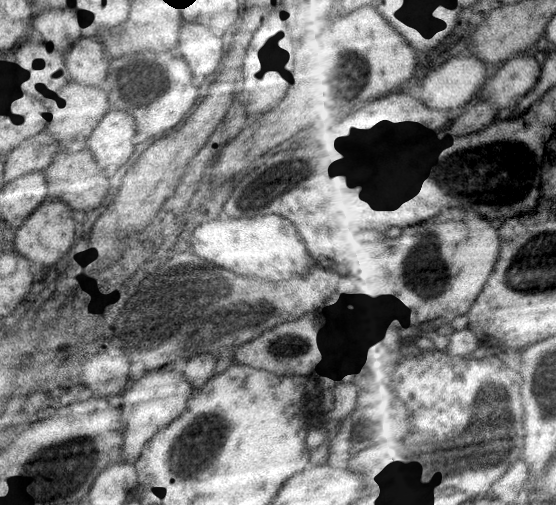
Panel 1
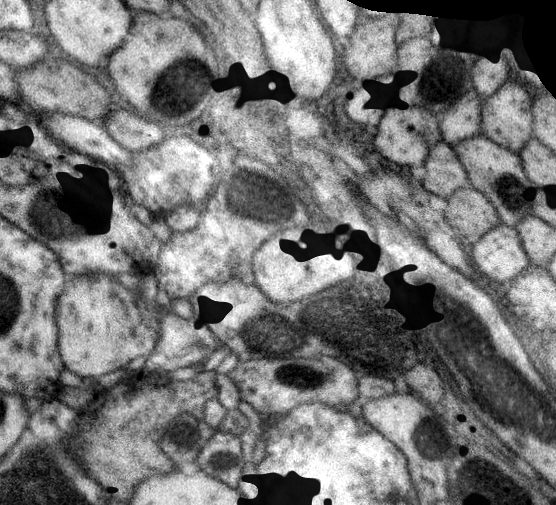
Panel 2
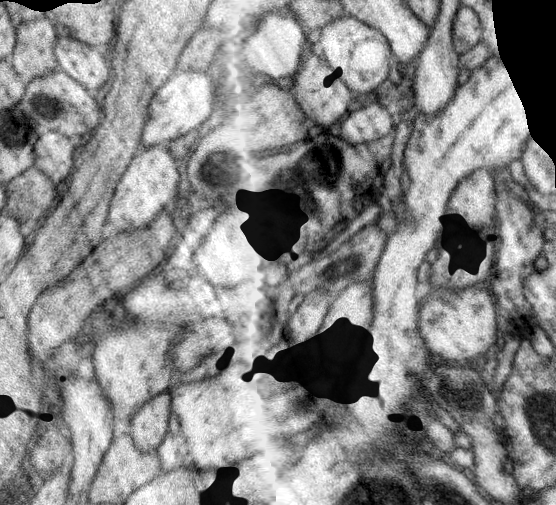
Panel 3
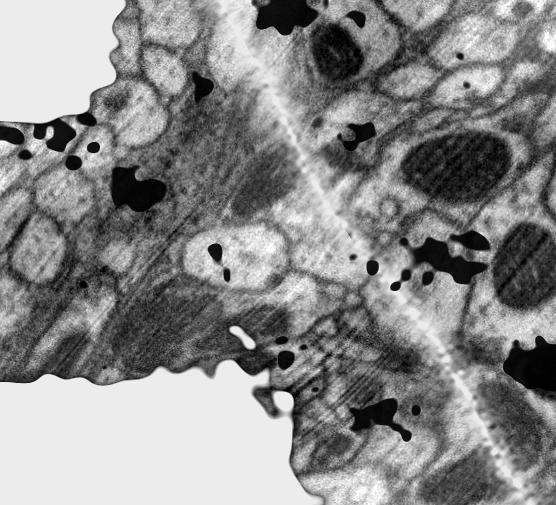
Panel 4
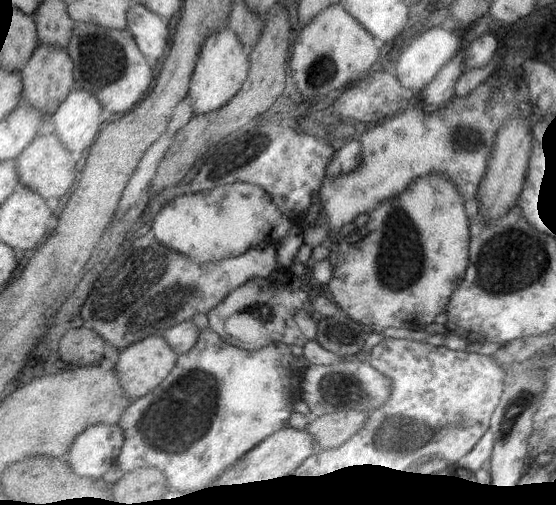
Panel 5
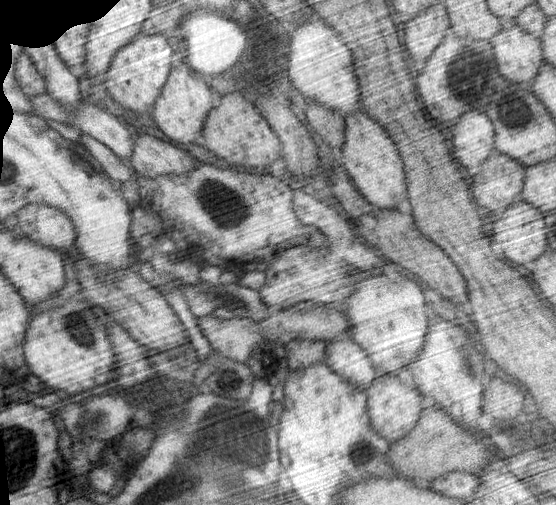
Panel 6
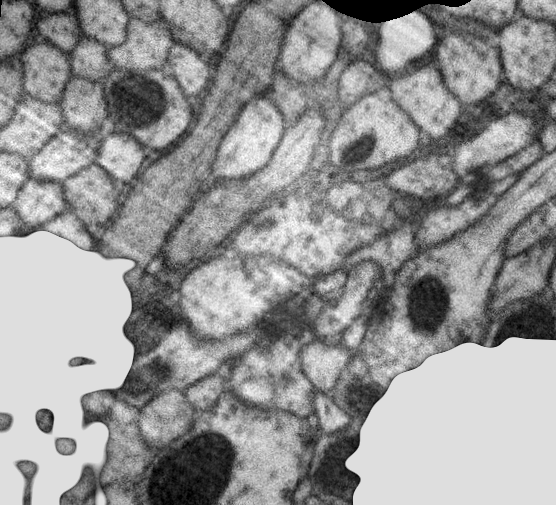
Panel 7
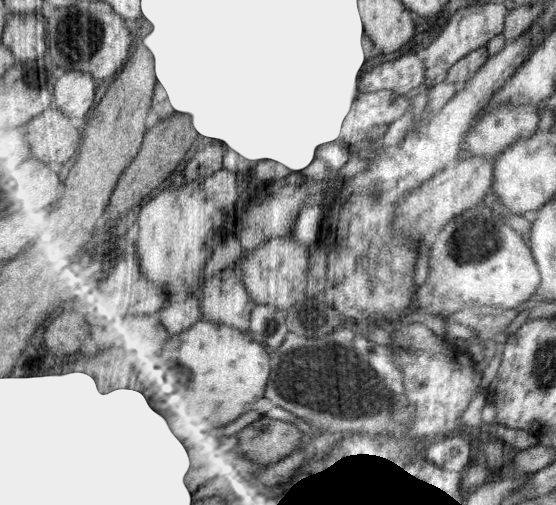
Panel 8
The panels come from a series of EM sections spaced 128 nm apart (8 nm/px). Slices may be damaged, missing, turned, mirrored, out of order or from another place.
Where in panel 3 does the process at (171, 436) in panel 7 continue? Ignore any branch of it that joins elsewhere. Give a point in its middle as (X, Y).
(150, 427)

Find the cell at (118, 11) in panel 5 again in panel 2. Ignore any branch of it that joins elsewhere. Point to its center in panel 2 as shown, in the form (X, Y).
(426, 78)

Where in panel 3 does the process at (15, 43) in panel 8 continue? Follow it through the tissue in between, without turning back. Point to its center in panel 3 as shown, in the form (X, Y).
(2, 86)

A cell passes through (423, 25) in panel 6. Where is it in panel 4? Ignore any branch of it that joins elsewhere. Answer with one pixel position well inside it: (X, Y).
(171, 76)

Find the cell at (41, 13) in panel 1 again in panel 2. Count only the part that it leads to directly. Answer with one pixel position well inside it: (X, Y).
(487, 73)

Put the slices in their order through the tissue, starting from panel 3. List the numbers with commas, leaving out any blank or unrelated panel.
3, 6, 8, 7, 5, 1, 4, 2

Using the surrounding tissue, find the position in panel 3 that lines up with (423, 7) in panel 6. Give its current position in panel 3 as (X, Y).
(82, 47)

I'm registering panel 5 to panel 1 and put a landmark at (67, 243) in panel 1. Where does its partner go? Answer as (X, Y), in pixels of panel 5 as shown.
(38, 233)

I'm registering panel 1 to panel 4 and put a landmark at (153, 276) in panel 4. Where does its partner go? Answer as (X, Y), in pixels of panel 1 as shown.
(168, 257)

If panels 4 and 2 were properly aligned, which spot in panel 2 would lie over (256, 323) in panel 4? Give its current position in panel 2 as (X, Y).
(281, 336)

